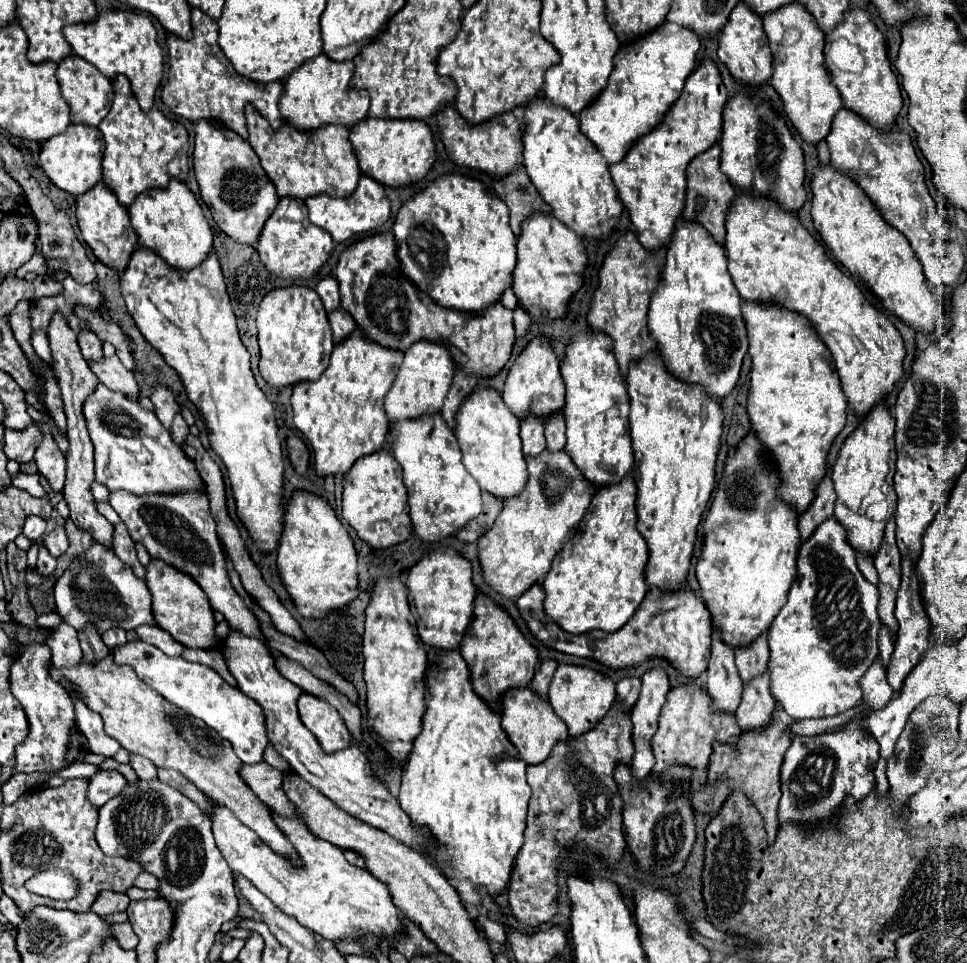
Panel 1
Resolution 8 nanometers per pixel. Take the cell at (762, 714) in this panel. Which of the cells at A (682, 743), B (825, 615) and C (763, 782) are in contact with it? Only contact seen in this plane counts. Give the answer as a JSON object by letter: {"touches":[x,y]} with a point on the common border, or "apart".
{"A":{"touches":[737,722]},"B":{"touches":[769,686]},"C":{"touches":[766,724]}}

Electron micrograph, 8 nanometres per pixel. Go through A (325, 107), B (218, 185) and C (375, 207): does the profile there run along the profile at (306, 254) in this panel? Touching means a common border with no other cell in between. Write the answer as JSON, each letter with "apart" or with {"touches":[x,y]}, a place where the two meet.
{"A":"apart","B":{"touches":[266,220]},"C":{"touches":[323,228]}}

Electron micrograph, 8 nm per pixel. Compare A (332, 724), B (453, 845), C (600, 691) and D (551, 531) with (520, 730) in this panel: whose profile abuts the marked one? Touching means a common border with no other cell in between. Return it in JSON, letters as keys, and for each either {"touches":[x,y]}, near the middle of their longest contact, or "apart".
{"A":"apart","B":{"touches":[510,738]},"C":{"touches":[559,716]},"D":"apart"}

